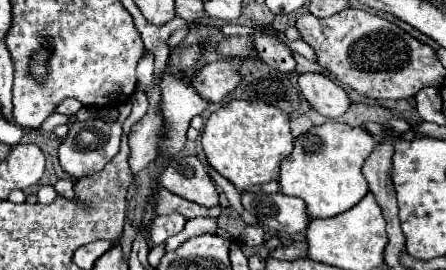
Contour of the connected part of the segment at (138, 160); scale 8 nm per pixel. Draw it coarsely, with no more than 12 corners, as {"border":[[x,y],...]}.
{"border":[[160,75],[144,89],[148,113],[130,129],[128,165],[136,177],[156,157]]}

